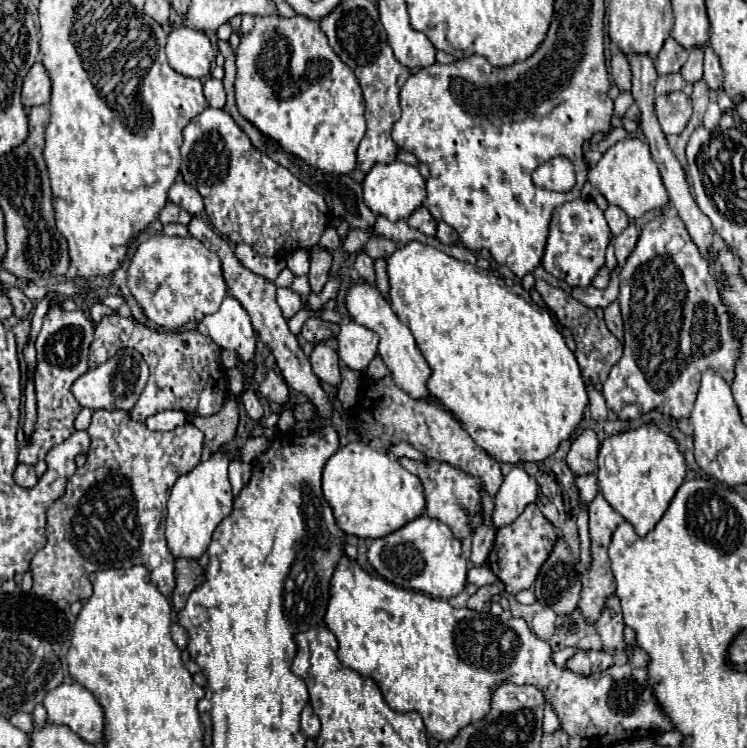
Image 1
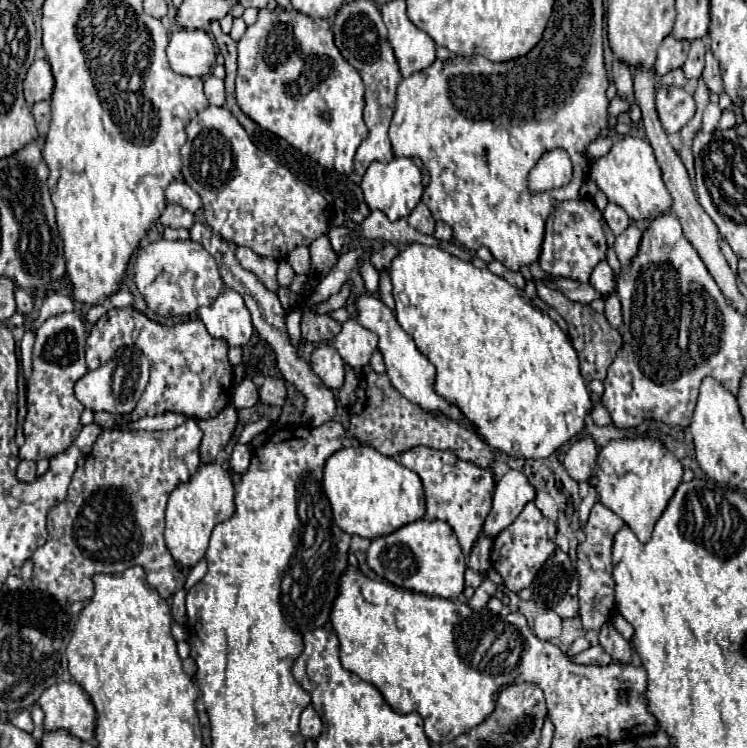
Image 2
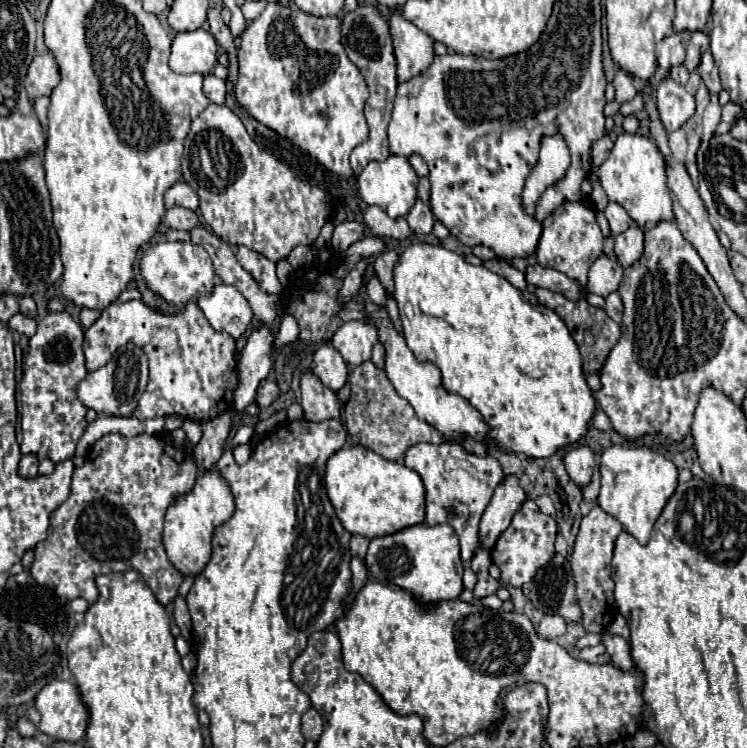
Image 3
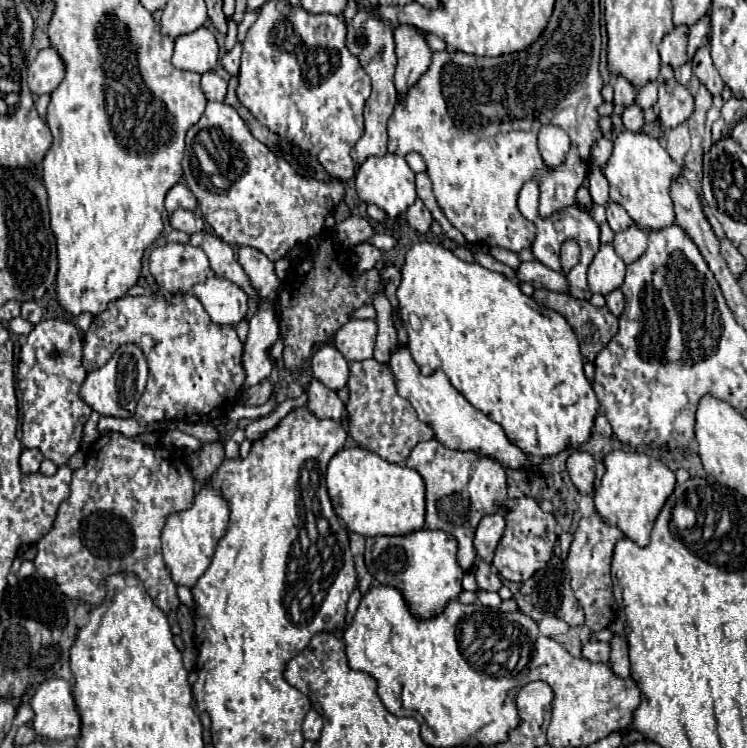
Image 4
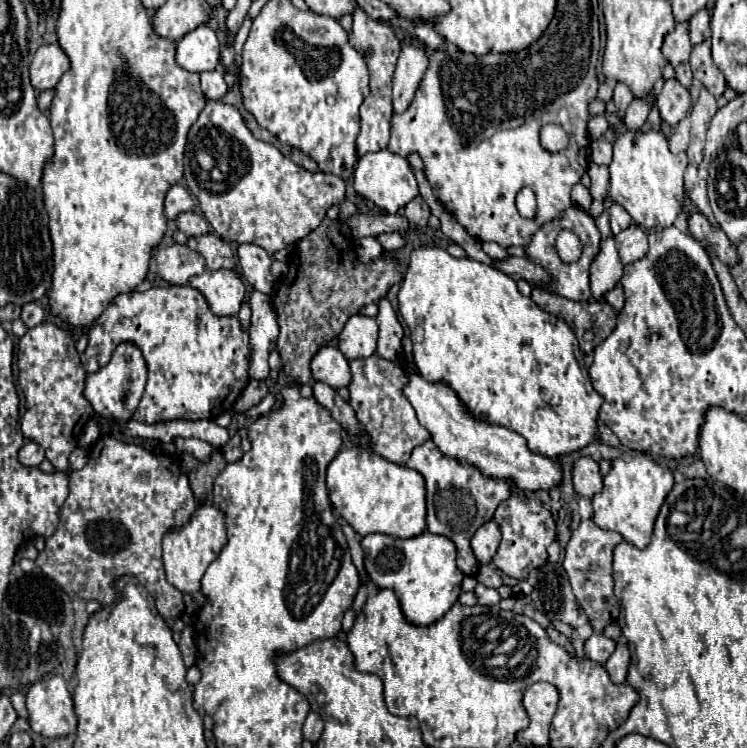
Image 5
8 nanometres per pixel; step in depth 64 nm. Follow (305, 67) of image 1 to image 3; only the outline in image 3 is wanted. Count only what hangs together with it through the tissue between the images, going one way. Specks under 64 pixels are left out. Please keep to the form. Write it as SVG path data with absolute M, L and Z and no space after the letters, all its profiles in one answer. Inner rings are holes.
M270 2L264 12L248 24L238 50L240 76L236 84L236 100L254 116L260 124L272 128L280 136L288 138L298 148L314 156L330 172L350 178L350 152L368 138L368 126L364 118L364 102L368 98L368 86L362 72L344 52L340 42L340 18L336 16L312 16L296 6L284 6Z

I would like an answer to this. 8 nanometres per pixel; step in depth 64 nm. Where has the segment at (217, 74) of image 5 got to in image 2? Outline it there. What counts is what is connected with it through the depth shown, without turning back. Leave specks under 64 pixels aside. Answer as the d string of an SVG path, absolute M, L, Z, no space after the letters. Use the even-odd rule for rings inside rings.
M206 76L204 78L204 94L208 96L210 104L214 106L224 106L224 80L216 76Z

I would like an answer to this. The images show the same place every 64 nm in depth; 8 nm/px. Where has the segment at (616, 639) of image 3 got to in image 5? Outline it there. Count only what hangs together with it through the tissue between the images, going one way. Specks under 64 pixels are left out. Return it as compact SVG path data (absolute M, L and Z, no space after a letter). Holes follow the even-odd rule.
M618 644L618 648L614 650L614 654L604 664L604 668L610 674L610 680L614 684L624 684L626 682L628 664L630 664L630 652L628 652L628 648L624 644Z

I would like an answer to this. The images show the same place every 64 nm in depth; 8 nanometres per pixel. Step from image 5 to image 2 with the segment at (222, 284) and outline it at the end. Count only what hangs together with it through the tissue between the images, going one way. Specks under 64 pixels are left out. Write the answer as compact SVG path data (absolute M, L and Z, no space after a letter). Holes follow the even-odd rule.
M224 288L210 306L202 306L198 312L212 336L224 338L230 346L250 344L254 332L252 318L236 290Z

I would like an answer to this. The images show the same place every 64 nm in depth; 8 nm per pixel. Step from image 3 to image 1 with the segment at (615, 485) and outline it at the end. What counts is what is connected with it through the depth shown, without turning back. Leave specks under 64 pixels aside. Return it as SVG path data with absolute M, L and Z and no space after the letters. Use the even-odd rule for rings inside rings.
M652 424L610 436L602 442L598 454L598 488L606 502L630 522L644 538L666 512L672 496L686 476L686 462L676 442Z

